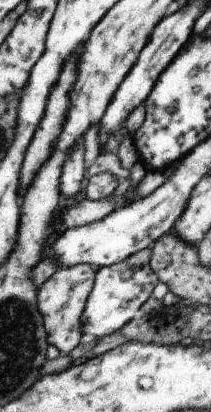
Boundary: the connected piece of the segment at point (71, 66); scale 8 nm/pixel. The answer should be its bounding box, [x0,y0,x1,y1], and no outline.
[18,45,84,198]

